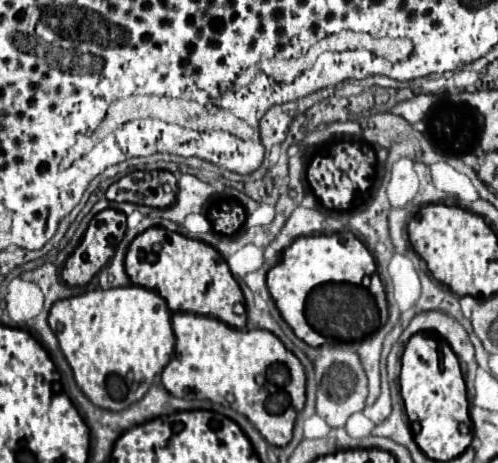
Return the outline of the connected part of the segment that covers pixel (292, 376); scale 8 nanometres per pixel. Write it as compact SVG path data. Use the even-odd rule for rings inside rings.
M175 312L174 358L162 370L162 386L184 400L210 400L246 416L272 446L286 446L298 412L306 402L306 376L300 360L268 330L236 330L224 322Z

